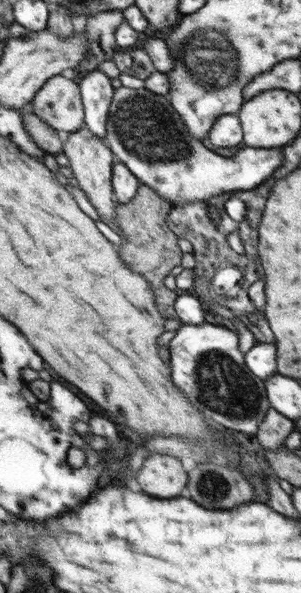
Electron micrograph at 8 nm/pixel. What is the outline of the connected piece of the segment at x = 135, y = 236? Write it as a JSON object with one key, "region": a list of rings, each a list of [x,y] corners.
{"region":[[[140,184],[134,198],[117,210],[116,222],[124,236],[124,243],[119,246],[122,258],[152,284],[154,292],[157,292],[154,303],[166,319],[177,316],[176,300],[179,292],[168,290],[164,285],[164,278],[170,274],[172,268],[176,268],[182,262],[183,254],[178,247],[177,234],[169,229],[168,216],[172,210],[172,204],[157,194],[153,187]]]}

